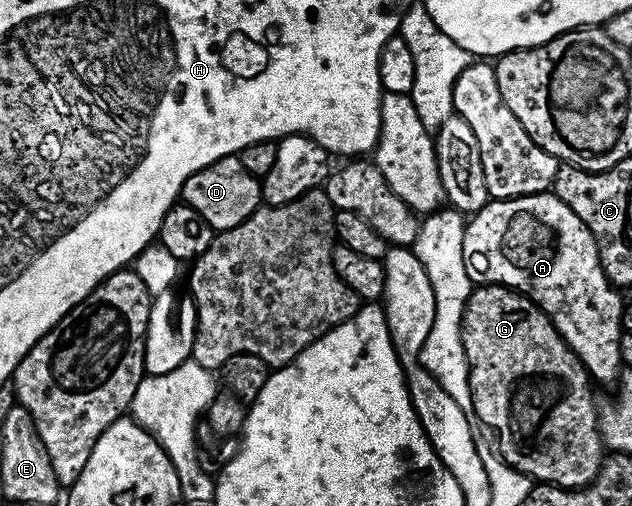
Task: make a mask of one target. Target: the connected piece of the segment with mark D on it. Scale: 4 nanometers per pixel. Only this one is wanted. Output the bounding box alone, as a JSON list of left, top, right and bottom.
[182,155,261,233]

